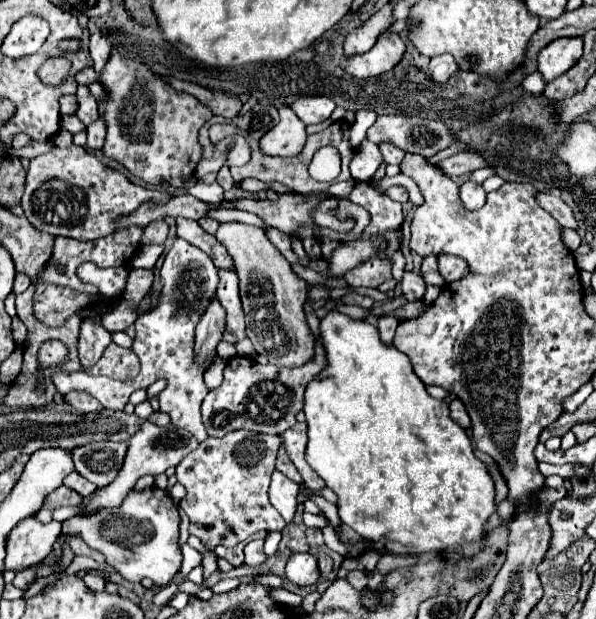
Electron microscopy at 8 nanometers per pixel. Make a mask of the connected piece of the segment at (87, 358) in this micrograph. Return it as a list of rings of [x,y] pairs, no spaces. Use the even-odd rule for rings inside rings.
[[[95,319],[83,321],[79,337],[79,359],[83,367],[95,365],[101,359],[105,347],[111,343],[111,333]]]

